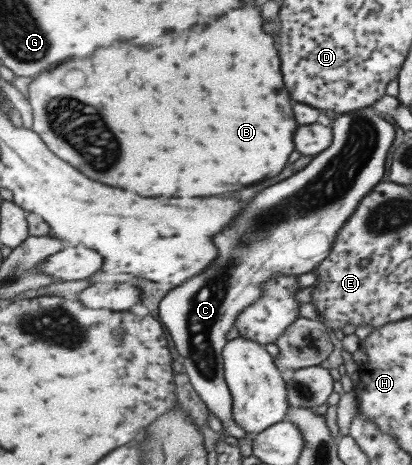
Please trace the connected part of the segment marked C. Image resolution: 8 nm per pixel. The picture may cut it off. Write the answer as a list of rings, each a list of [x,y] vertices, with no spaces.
[[[372,106],[334,116],[333,139],[330,147],[313,156],[312,161],[302,171],[287,177],[262,193],[258,193],[240,213],[230,229],[214,237],[218,247],[218,257],[206,267],[205,271],[194,275],[186,283],[172,288],[159,303],[159,317],[163,327],[170,333],[172,341],[180,354],[183,372],[188,374],[194,391],[217,419],[222,422],[221,433],[242,439],[244,429],[232,418],[232,395],[225,381],[223,369],[223,347],[227,343],[226,334],[234,327],[234,320],[246,306],[258,300],[262,294],[262,284],[272,276],[312,272],[312,269],[328,255],[336,241],[337,233],[356,211],[358,204],[372,188],[382,182],[386,175],[386,157],[396,139],[396,129],[383,116],[374,113]]]

